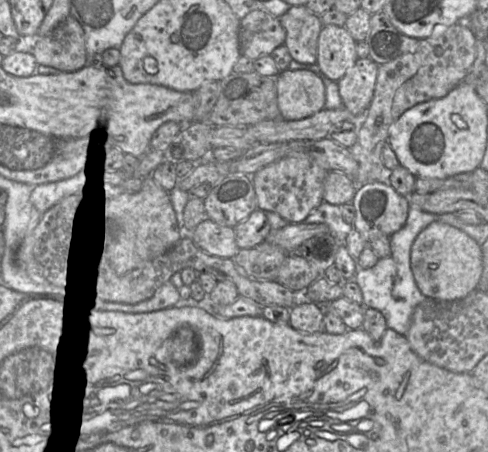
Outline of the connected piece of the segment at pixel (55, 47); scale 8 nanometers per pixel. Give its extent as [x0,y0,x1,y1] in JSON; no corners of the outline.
[32,16,86,72]

